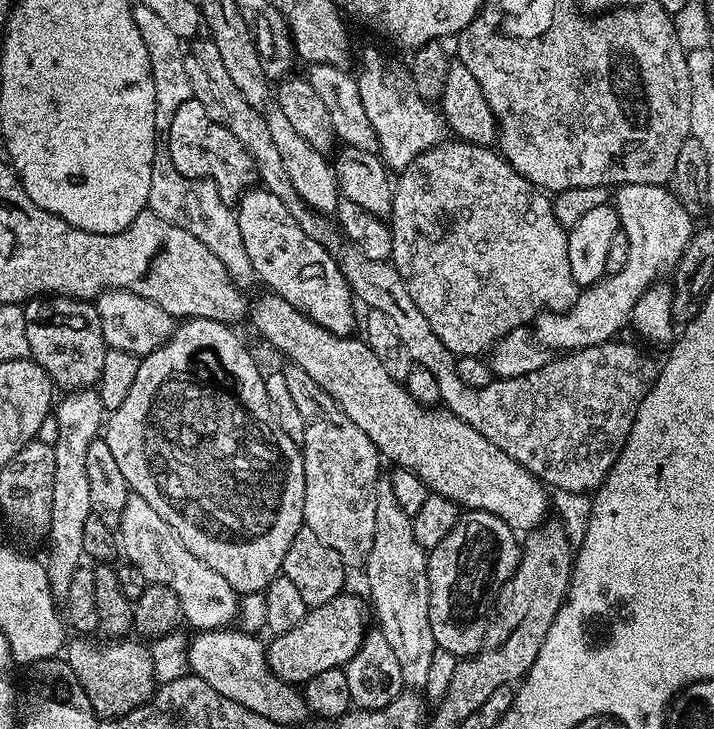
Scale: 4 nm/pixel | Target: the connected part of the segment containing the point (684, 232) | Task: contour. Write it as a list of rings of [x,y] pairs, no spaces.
[[[621,184],[614,192],[614,207],[620,227],[630,242],[630,258],[626,258],[626,266],[618,270],[616,276],[605,275],[604,279],[589,288],[583,289],[577,295],[574,306],[565,312],[540,313],[534,321],[534,339],[549,350],[562,348],[563,353],[576,351],[577,348],[607,344],[629,323],[636,300],[642,298],[652,285],[661,279],[663,272],[671,273],[680,260],[682,250],[686,250],[688,239],[694,231],[694,218],[680,205],[680,199],[675,192],[659,184]]]

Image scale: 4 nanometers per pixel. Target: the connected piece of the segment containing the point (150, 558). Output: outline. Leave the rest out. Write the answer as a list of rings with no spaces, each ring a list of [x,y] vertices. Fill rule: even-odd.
[[[129,495],[126,506],[120,515],[118,525],[118,544],[127,559],[135,568],[142,570],[149,584],[166,586],[178,594],[178,602],[182,602],[182,614],[185,621],[196,630],[224,630],[238,616],[238,593],[232,589],[230,582],[222,578],[206,562],[194,558],[186,546],[174,534],[174,530],[166,522],[162,522],[159,514],[154,514],[150,502],[146,498]]]

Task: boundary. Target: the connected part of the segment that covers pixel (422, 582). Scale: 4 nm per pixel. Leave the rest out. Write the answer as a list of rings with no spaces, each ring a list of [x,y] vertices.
[[[388,478],[376,482],[374,542],[370,546],[366,571],[378,630],[394,652],[405,687],[422,690],[437,648],[429,620],[428,558],[426,550],[414,542],[412,518],[398,506]]]

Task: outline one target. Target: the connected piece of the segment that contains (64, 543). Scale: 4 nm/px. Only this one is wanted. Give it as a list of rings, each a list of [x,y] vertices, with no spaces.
[[[72,390],[67,393],[64,401],[57,403],[54,408],[54,419],[57,425],[57,440],[54,443],[54,503],[50,505],[50,526],[46,543],[52,547],[52,553],[46,559],[48,578],[53,595],[65,597],[70,590],[70,578],[74,578],[74,570],[82,566],[84,547],[82,546],[82,526],[86,518],[93,516],[90,502],[90,482],[86,479],[86,450],[90,450],[90,442],[101,435],[102,425],[106,420],[106,409],[100,401],[99,391]]]

